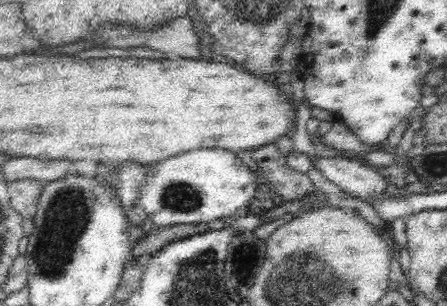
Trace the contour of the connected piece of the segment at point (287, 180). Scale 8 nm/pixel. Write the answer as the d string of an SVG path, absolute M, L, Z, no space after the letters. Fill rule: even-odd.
M273 143L260 146L251 156L257 168L264 172L271 186L282 196L283 202L298 200L314 192L310 178L306 174L292 170L287 165L287 158L278 153Z

